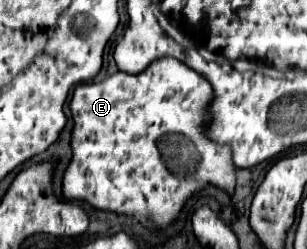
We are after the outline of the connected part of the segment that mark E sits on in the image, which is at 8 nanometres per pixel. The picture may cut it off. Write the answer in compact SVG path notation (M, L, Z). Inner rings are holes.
M170 57L154 61L138 75L118 71L103 81L80 83L74 89L70 103L76 123L72 129L74 157L62 181L64 197L70 201L88 201L96 209L138 215L141 221L156 221L159 228L165 229L180 213L186 199L204 189L208 183L232 193L236 167L230 151L204 137L206 105L210 97L212 87L208 81L182 61Z

